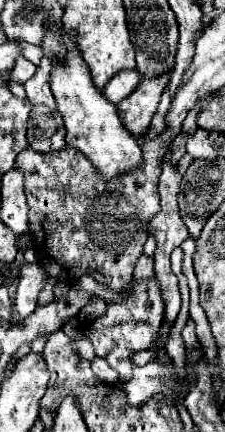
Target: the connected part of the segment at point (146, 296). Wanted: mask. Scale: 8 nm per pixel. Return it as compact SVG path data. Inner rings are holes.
M151 278L149 282L139 284L133 290L133 294L127 298L127 302L121 302L121 304L107 302L107 312L95 318L93 322L87 322L83 326L83 334L91 340L95 354L107 360L107 364L119 374L119 380L123 382L131 378L131 372L135 368L131 356L151 346L151 342L155 340L161 328L161 322L163 322L163 300L155 278Z

